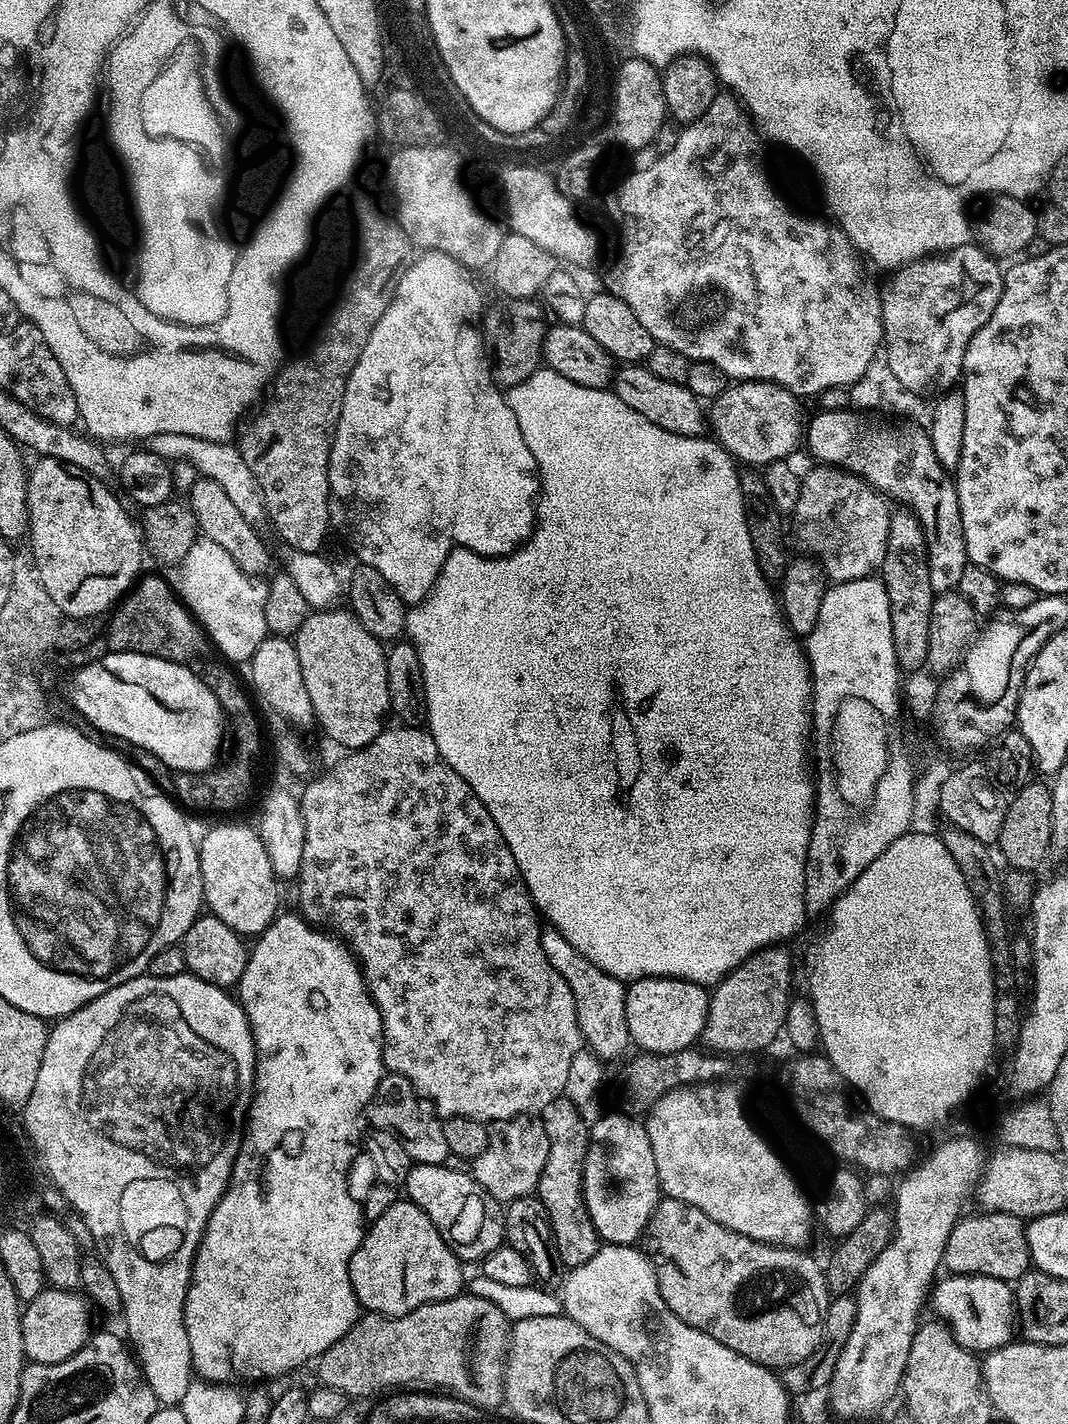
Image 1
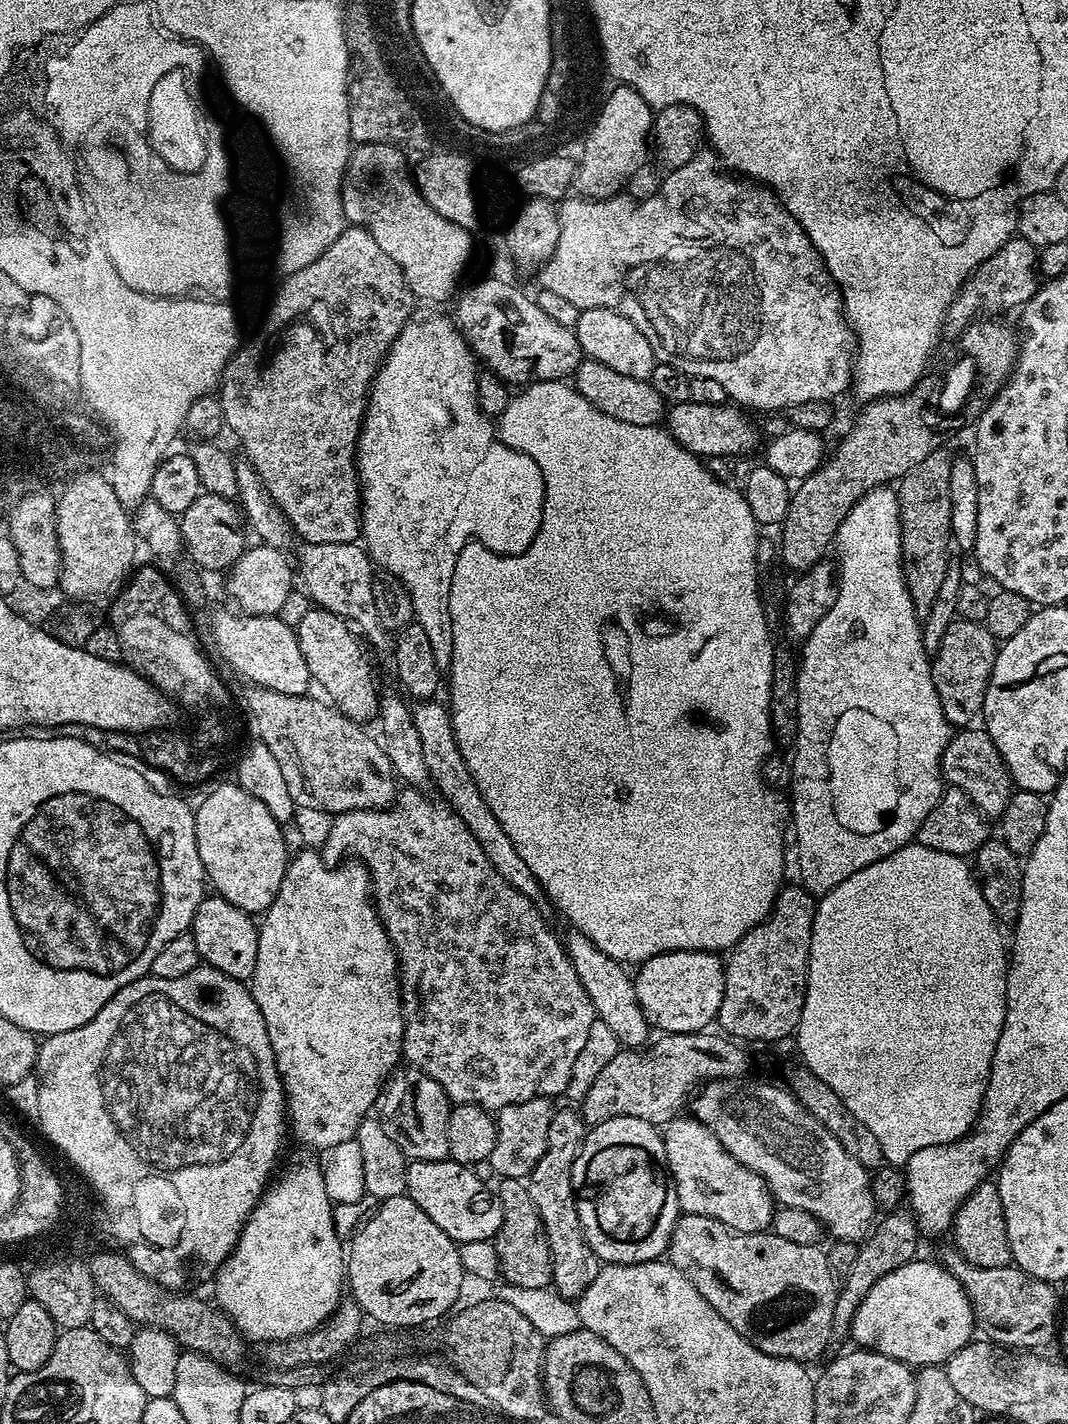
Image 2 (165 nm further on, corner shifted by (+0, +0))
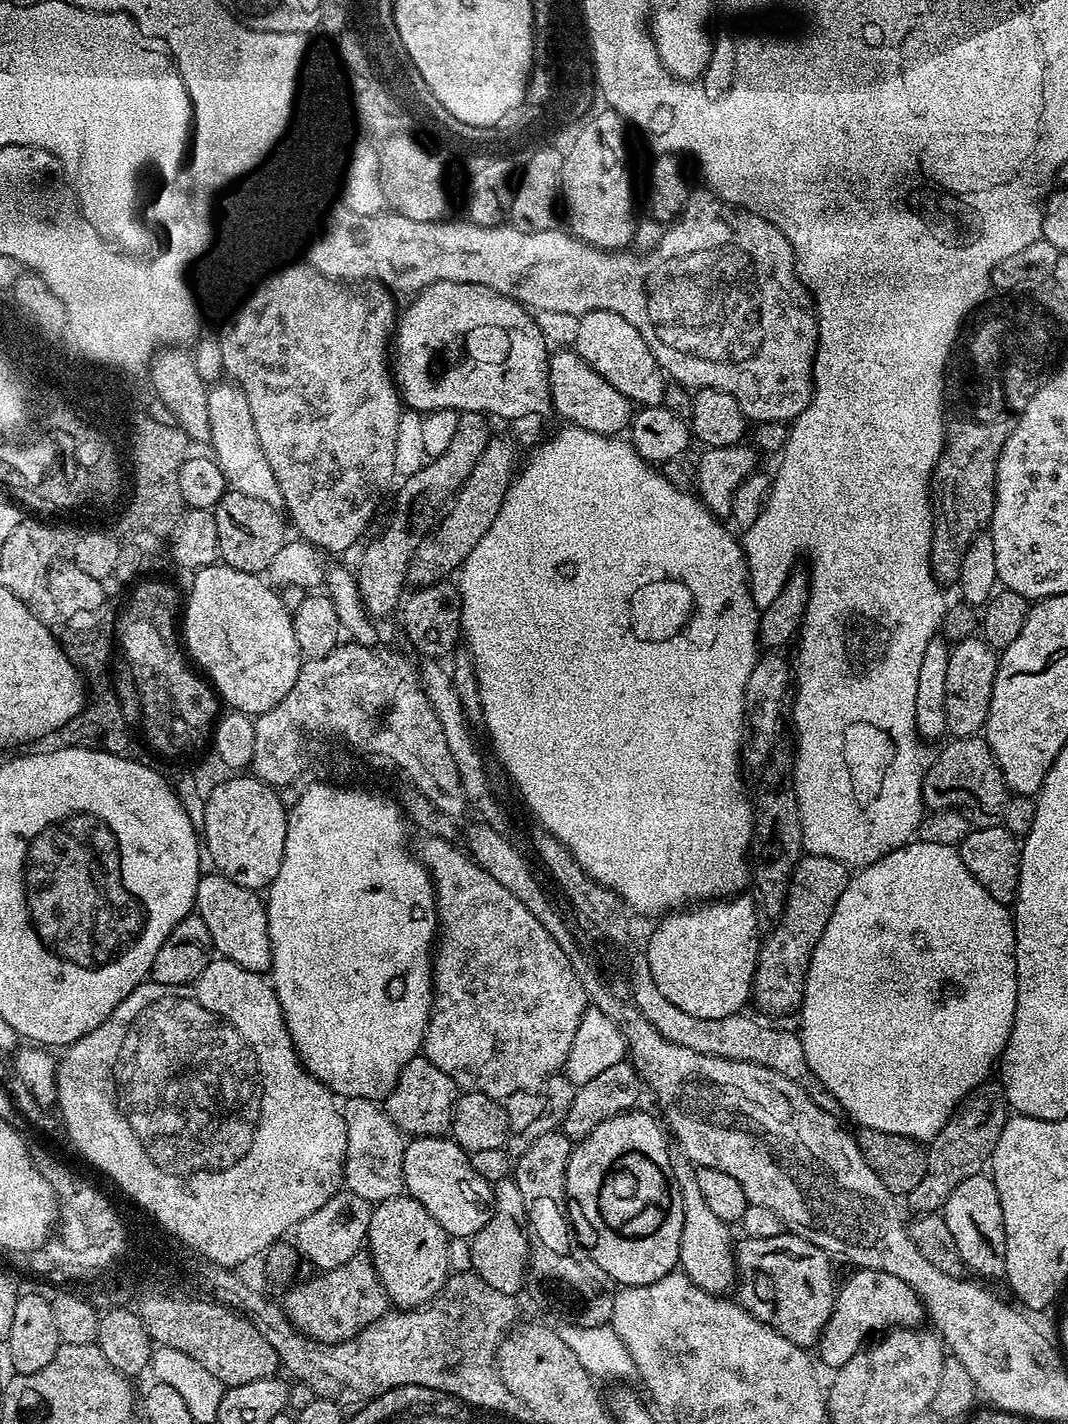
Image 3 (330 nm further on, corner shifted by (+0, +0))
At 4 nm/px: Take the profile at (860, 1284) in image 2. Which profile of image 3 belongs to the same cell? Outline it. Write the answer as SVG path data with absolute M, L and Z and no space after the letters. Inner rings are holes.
M996 1082L979 1084L960 1099L960 1105L952 1111L946 1126L942 1126L940 1133L927 1145L928 1169L922 1182L918 1182L906 1198L906 1204L913 1208L913 1213L940 1212L950 1194L954 1194L954 1186L985 1171L1009 1115L1008 1099Z

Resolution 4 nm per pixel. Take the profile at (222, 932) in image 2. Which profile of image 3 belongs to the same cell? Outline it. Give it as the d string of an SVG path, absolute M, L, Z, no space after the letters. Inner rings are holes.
M219 874L201 875L196 891L195 911L210 930L213 949L223 959L251 972L267 973L272 967L272 947L268 933L268 910L259 891L238 886Z

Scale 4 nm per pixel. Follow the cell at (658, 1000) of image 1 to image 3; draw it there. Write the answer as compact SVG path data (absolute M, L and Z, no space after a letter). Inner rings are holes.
M737 894L731 898L717 898L697 903L683 910L665 915L660 924L652 932L646 943L646 955L650 962L652 981L662 990L666 998L678 1010L686 1010L686 1014L694 1014L694 1018L726 1018L737 1015L745 1003L749 1003L752 995L752 983L756 973L756 959L760 953L760 920L758 904L748 894Z

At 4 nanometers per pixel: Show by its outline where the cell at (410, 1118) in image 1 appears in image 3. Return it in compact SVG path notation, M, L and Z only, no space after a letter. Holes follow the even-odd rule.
M418 1054L406 1062L394 1090L383 1101L382 1107L405 1137L442 1136L451 1129L457 1095L456 1083L441 1068L434 1066L434 1062Z

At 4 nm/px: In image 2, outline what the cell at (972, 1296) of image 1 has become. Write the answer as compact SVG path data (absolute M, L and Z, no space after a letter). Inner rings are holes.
M917 1258L909 1264L895 1268L886 1274L864 1296L852 1319L851 1339L856 1339L861 1349L880 1352L909 1366L944 1366L948 1359L968 1344L973 1343L972 1328L977 1327L976 1315L972 1313L972 1304L968 1300L966 1290L945 1270L943 1264Z

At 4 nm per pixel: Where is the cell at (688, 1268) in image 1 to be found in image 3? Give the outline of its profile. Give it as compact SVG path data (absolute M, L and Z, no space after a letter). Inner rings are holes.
M787 1230L778 1234L778 1238L744 1238L741 1241L735 1245L734 1253L738 1289L744 1295L743 1307L755 1320L769 1324L782 1338L794 1342L794 1346L808 1350L811 1344L812 1347L819 1345L820 1335L824 1333L826 1322L834 1310L838 1291L838 1280L832 1277L833 1261L828 1253Z

